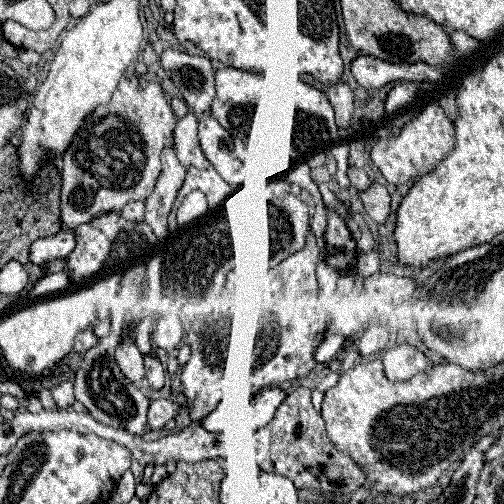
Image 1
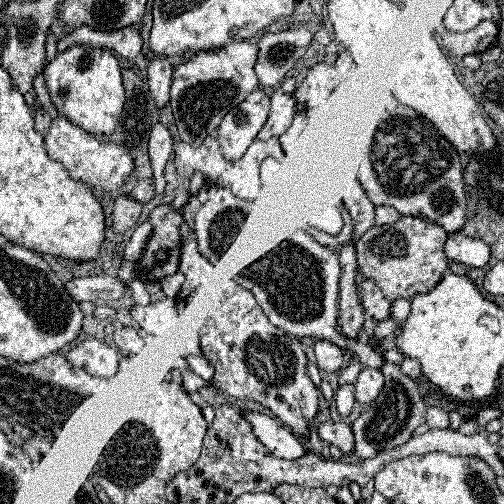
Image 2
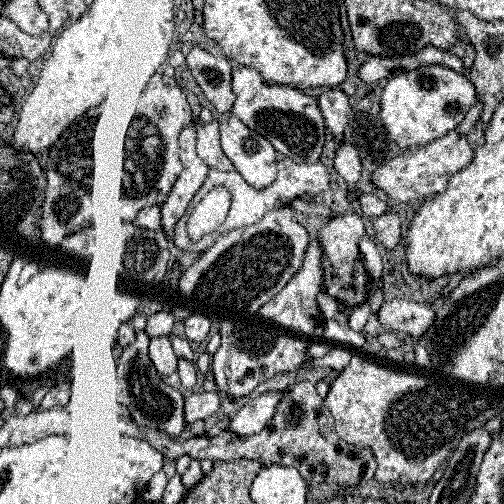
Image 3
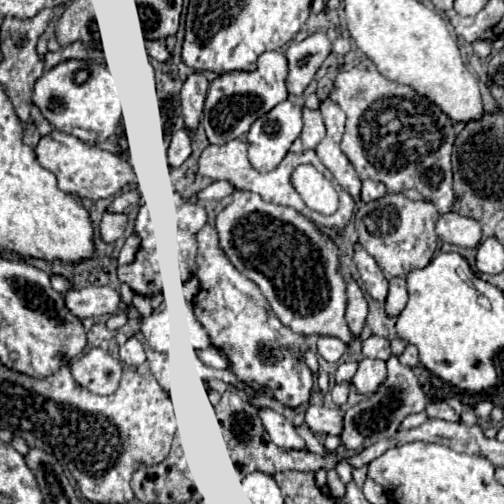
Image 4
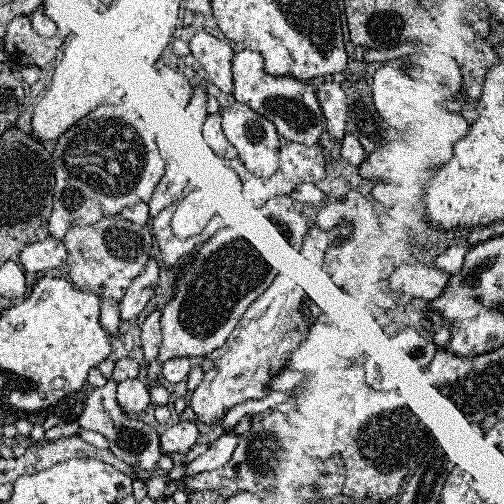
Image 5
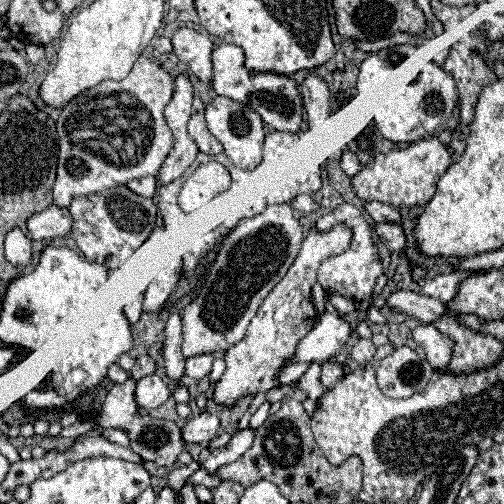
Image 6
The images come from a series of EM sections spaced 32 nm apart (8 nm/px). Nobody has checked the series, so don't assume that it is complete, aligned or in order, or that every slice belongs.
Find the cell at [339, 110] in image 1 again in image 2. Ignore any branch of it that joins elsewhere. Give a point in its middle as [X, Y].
[158, 71]

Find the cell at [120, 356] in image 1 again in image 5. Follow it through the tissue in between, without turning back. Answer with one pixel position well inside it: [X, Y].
[133, 397]

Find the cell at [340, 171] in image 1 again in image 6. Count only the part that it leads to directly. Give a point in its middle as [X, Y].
[349, 163]

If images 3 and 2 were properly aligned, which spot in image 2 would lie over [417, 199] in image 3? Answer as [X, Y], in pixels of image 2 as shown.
[97, 189]

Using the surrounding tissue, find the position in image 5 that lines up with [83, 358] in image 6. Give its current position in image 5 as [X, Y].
[64, 366]

